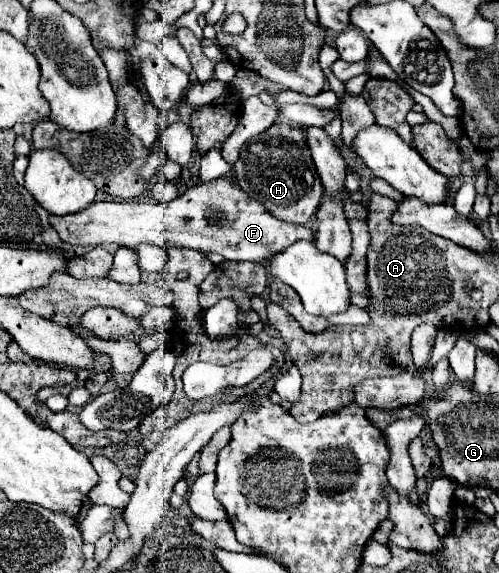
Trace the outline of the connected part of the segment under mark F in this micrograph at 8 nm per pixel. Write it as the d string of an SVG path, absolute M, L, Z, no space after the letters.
M224 174L212 182L200 182L198 175L193 175L191 183L184 194L168 204L94 202L92 206L76 214L52 216L50 224L64 242L74 246L100 246L108 242L132 250L136 250L140 244L154 244L160 248L186 246L200 252L218 252L226 260L236 262L266 262L268 256L284 250L288 244L304 238L314 238L312 230L308 230L306 226L284 226L284 222L276 222L276 218L270 218L260 202L248 198L238 184L232 184L230 174Z

